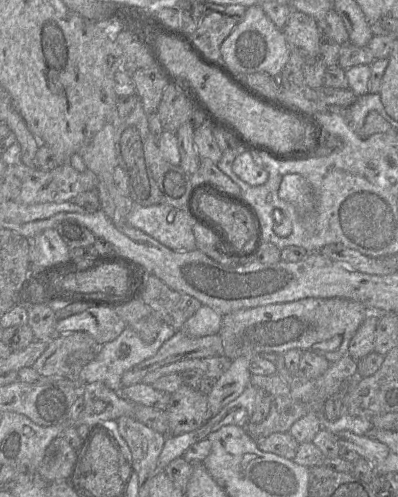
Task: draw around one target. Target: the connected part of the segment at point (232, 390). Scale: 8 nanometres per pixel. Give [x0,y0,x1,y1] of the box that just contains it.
[207,356,252,416]

